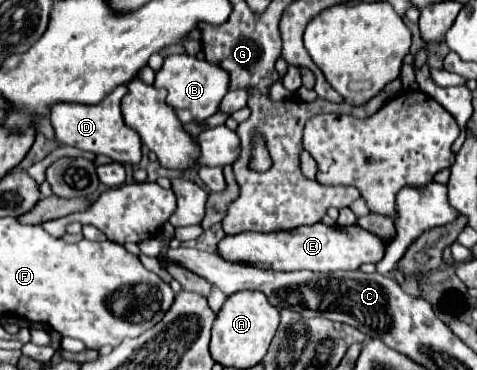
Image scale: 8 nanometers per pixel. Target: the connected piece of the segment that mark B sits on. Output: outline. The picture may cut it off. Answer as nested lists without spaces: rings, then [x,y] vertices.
[[[174,54],[168,56],[162,64],[162,68],[156,72],[156,82],[154,86],[166,88],[166,104],[174,108],[176,116],[180,118],[182,124],[186,122],[204,122],[212,114],[218,112],[218,106],[228,92],[228,74],[206,60],[198,60],[196,56],[188,54]]]

